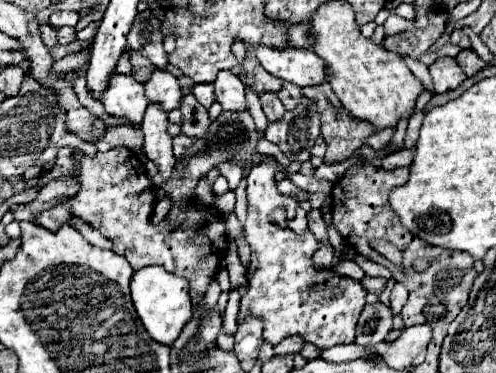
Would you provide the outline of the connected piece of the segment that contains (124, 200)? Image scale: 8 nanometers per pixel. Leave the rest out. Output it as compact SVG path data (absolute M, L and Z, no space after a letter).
M116 146L108 152L96 152L94 158L86 156L80 150L74 150L72 158L74 158L74 168L76 168L76 174L72 174L72 178L80 184L80 190L78 190L78 194L66 198L66 202L62 202L62 204L74 216L82 218L92 228L100 230L102 236L112 240L114 252L124 256L134 270L140 270L140 268L150 266L150 264L162 264L168 272L172 272L176 276L184 276L190 282L190 292L198 294L198 292L208 290L212 278L216 276L216 272L220 268L220 262L224 258L226 244L228 244L226 224L224 224L224 218L220 214L216 214L218 210L202 208L200 204L194 204L194 200L190 200L184 208L186 218L182 220L182 224L176 230L170 230L168 218L162 218L158 224L152 222L152 214L154 214L154 206L156 206L156 194L150 186L150 178L146 174L144 166L136 158L136 154L132 154L128 148Z

